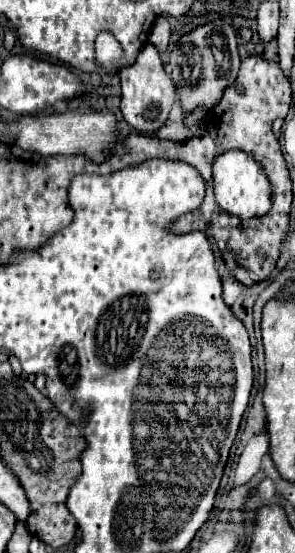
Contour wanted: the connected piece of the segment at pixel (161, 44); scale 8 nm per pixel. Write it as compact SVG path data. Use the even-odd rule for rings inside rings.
M159 17L155 21L151 37L149 37L149 43L153 43L159 53L167 51L167 19L165 17Z

